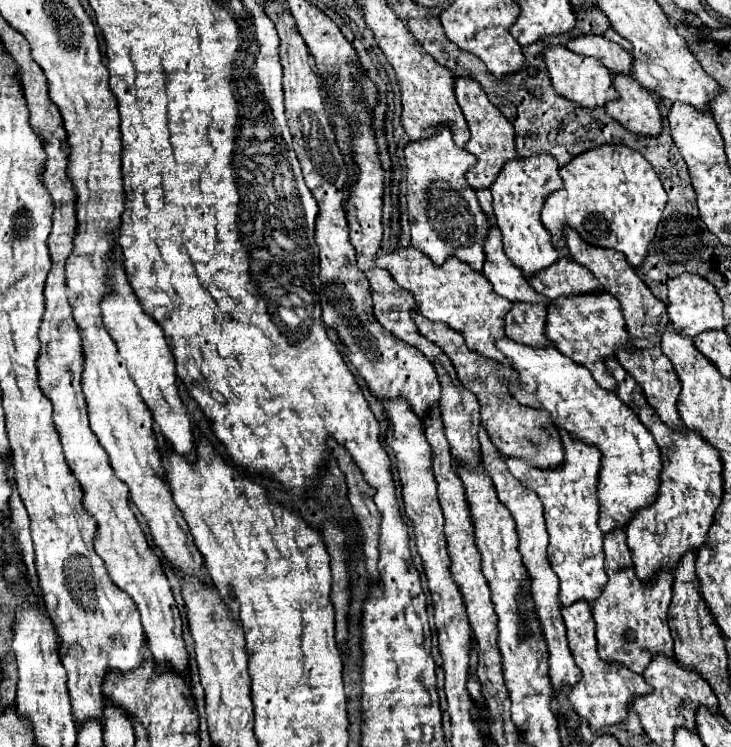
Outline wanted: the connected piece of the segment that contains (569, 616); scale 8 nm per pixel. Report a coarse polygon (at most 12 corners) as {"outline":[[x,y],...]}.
{"outline":[[590,604],[562,608],[582,672],[568,696],[592,730],[618,724],[652,692],[624,664],[596,652]]}

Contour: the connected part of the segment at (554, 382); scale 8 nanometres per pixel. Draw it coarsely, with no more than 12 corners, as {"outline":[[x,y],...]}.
{"outline":[[512,302],[508,390],[602,450],[600,528],[656,500],[660,448],[612,390]]}

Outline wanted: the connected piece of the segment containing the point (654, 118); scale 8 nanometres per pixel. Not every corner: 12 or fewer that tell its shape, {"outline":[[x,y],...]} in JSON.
{"outline":[[614,74],[612,118],[644,136],[658,136],[660,110],[632,74]]}

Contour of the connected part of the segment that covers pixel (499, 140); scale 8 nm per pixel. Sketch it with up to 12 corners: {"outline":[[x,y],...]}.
{"outline":[[456,76],[476,156],[466,182],[490,188],[516,158],[514,128],[476,80]]}

